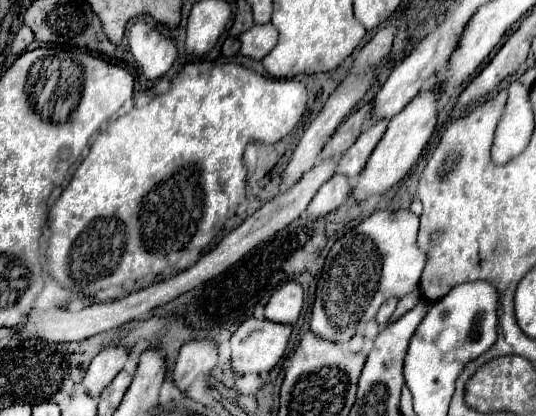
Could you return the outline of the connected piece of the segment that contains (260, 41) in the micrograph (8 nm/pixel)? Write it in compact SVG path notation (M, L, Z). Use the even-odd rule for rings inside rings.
M256 24L240 36L240 52L248 58L262 60L278 42L278 30L272 24Z

